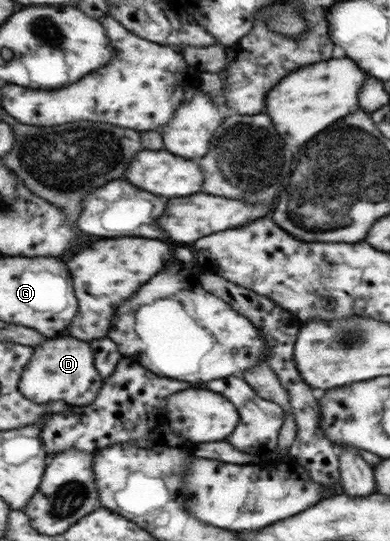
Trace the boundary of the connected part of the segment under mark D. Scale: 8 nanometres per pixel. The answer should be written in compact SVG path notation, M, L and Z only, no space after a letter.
M57 336L47 339L34 347L34 354L22 368L18 388L27 400L35 404L51 403L54 400L67 405L86 405L98 396L103 378L94 367L93 350L87 341L71 336Z

